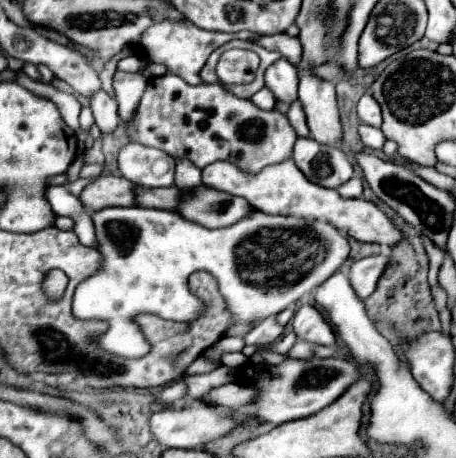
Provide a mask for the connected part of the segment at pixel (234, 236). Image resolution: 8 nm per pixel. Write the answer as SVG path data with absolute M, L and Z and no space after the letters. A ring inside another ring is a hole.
M105 207L93 213L97 251L101 253L101 271L81 281L73 295L73 317L77 319L101 319L109 323L105 335L99 337L99 347L121 357L145 357L151 346L145 339L139 323L135 321L141 313L151 313L171 321L191 321L201 313L201 301L197 301L187 287L191 271L207 271L217 279L219 291L231 311L231 329L225 331L227 337L245 337L257 323L269 315L277 315L287 309L303 295L319 287L337 271L349 257L349 243L339 231L325 221L307 223L301 217L291 215L267 215L261 211L251 211L245 219L223 227L205 229L177 215L175 211L145 209L145 207ZM249 271L261 271L261 279L253 279Z

